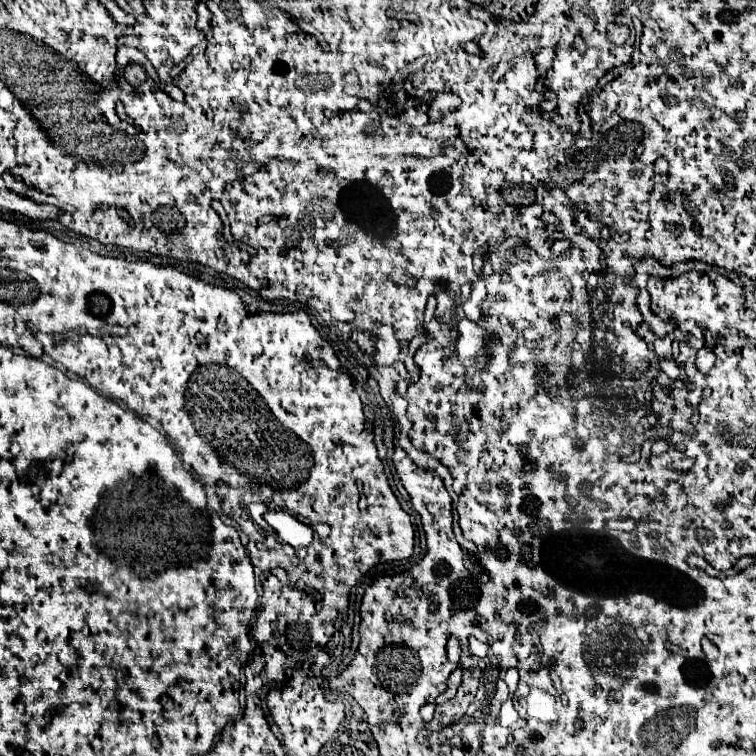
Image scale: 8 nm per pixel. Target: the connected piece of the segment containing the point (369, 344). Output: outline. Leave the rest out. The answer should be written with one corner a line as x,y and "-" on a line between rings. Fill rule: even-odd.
351,333
351,339
353,339
363,351
367,351
369,357
373,357
373,353
375,353
373,335
369,335
369,333

